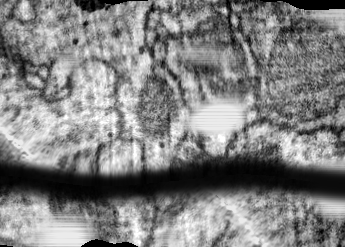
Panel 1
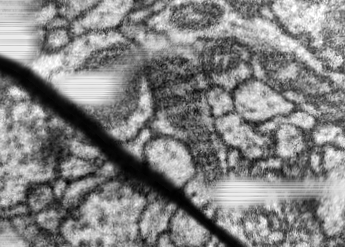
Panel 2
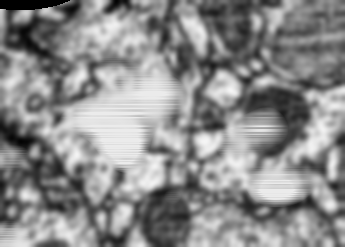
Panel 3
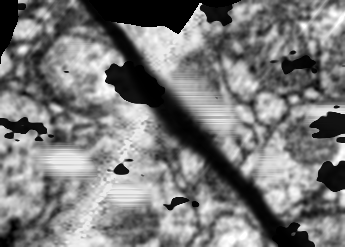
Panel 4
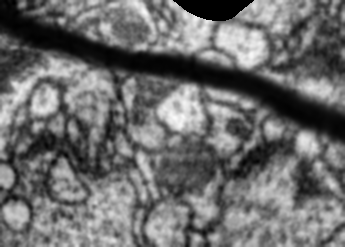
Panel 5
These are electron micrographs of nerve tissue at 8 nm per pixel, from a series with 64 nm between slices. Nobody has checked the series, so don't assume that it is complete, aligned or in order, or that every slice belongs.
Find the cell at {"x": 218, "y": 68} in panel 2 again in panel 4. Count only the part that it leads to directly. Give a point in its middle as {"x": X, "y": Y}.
{"x": 241, "y": 84}

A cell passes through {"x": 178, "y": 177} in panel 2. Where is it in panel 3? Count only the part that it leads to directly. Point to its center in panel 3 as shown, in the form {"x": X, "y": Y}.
{"x": 145, "y": 172}

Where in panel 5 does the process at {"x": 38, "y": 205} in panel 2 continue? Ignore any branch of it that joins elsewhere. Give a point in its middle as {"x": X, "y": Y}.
{"x": 335, "y": 154}

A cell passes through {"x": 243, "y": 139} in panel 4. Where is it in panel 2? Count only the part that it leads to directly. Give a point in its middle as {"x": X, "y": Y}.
{"x": 221, "y": 101}

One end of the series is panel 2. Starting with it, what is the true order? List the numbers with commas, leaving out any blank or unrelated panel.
2, 5, 4, 1, 3

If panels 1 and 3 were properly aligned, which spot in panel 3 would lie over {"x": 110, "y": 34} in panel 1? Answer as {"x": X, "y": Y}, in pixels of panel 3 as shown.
{"x": 133, "y": 35}

